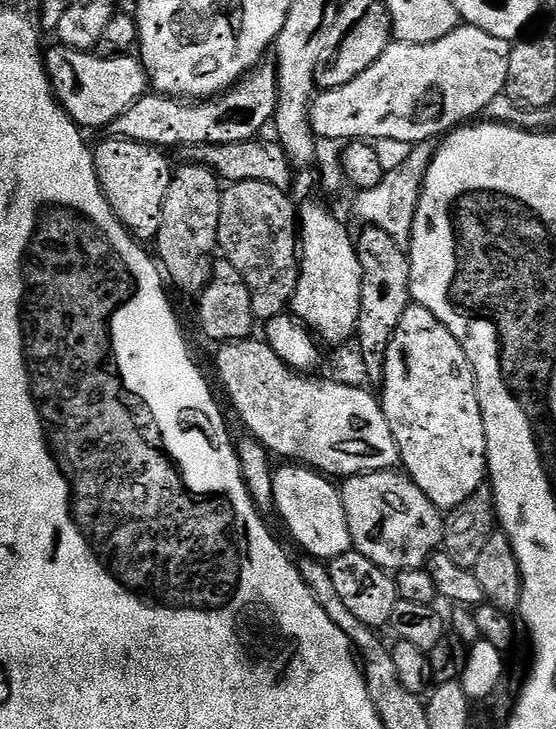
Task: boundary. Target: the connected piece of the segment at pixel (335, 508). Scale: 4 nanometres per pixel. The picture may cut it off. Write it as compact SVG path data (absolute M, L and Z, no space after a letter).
M307 466L277 467L272 478L272 498L275 511L280 511L288 532L305 548L309 557L330 562L353 551L354 541L341 489L327 475Z

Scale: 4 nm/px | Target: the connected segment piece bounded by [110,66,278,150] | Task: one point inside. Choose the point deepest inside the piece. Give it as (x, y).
(238, 115)

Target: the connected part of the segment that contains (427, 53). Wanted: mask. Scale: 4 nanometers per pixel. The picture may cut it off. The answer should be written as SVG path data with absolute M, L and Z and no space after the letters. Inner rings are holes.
M461 23L446 38L438 38L432 44L402 44L399 42L389 43L388 48L372 63L366 71L358 74L354 82L346 82L346 86L338 86L321 91L312 101L312 130L321 141L324 140L344 140L351 141L372 141L377 142L382 139L393 139L399 142L408 142L412 145L419 145L425 142L435 141L435 136L447 134L457 126L479 117L493 99L506 92L508 86L508 71L510 70L510 54L512 44L502 38L494 38L494 34L486 34L486 30L478 30L472 24Z

